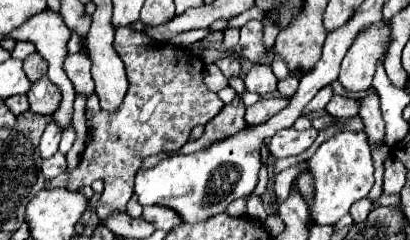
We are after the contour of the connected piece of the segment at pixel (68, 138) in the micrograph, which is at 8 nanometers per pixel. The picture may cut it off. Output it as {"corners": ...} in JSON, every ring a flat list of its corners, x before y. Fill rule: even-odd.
{"corners":[[71,123,65,130,62,132,61,140,59,143,58,151,66,155,71,147,73,146,76,139,76,132]]}

